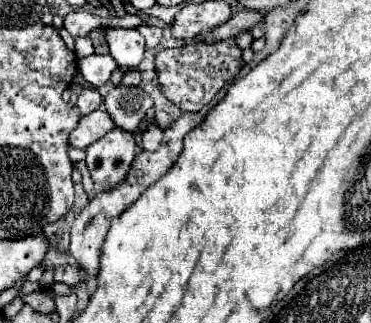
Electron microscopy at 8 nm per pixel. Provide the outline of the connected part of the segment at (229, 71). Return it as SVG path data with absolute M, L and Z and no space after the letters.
M234 38L216 43L188 43L176 49L162 49L156 53L158 85L168 101L182 111L200 111L222 89L222 85L238 75L242 69L242 49Z

